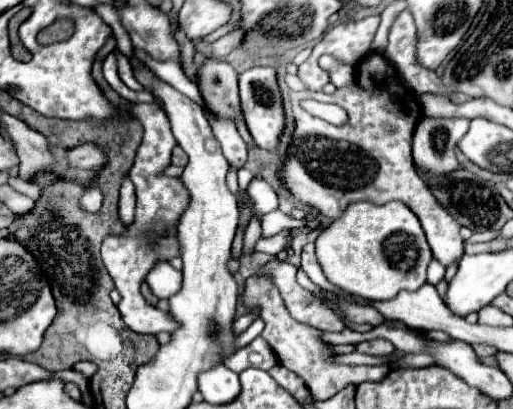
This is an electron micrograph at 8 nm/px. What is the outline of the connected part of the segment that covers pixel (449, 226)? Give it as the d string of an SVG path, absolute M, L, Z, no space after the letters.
M382 54L366 56L358 64L356 82L338 90L344 90L344 108L352 108L344 126L332 126L326 120L314 118L298 106L302 98L332 102L332 94L290 94L294 132L286 160L278 170L280 184L290 192L296 202L314 208L318 214L332 220L338 218L348 204L358 200L370 200L374 204L400 200L410 206L414 214L418 214L434 258L446 268L450 264L458 264L464 256L464 240L460 236L460 226L448 214L448 210L440 206L440 202L430 194L428 186L420 182L412 162L412 136L420 120L420 108L416 102L414 108L410 108L410 100L414 100L410 90L406 90L404 84L396 78L396 70Z

